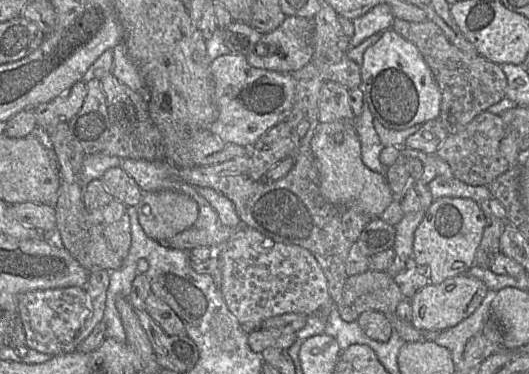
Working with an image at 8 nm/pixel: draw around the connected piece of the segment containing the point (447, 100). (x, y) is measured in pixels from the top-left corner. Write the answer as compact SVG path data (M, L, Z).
M395 18L391 29L412 42L430 68L441 92L438 118L448 135L460 132L478 114L505 98L507 79L501 67L483 56L470 55L457 48L431 20L407 22Z

